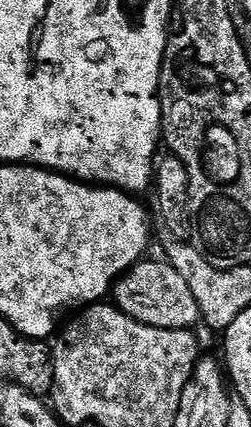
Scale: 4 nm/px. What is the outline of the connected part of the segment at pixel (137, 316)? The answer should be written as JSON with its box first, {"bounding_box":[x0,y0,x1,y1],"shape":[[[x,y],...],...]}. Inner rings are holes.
{"bounding_box":[114,258,201,330],"shape":[[[145,258],[139,264],[129,268],[114,285],[114,303],[116,307],[130,318],[142,322],[146,326],[155,328],[183,328],[185,330],[195,329],[201,323],[198,302],[194,300],[193,291],[186,286],[186,281],[174,270],[174,266],[168,264],[163,259],[151,260]]]}

